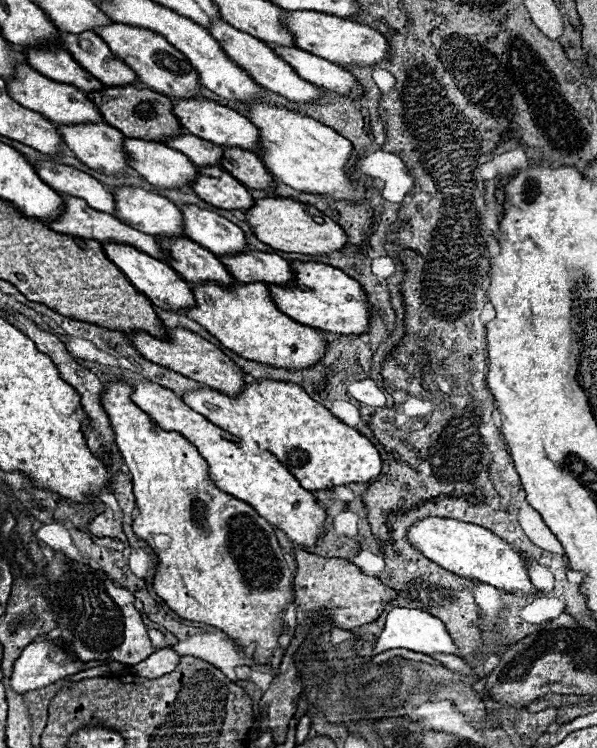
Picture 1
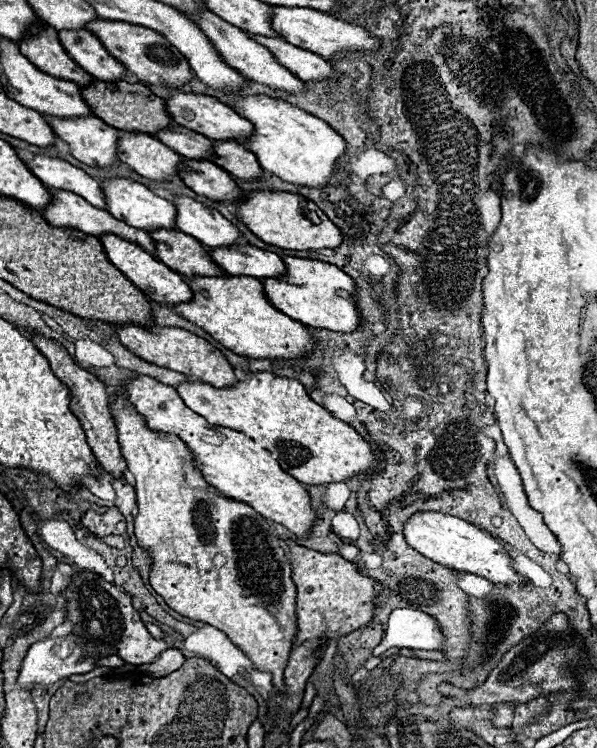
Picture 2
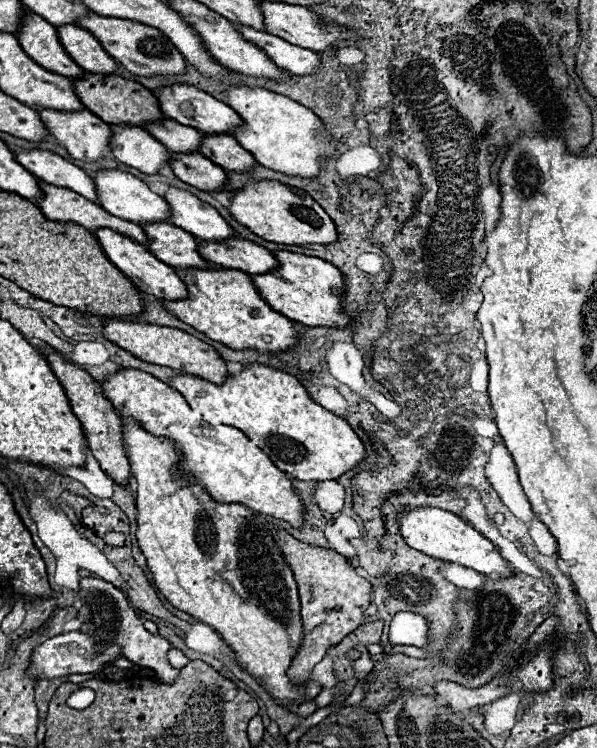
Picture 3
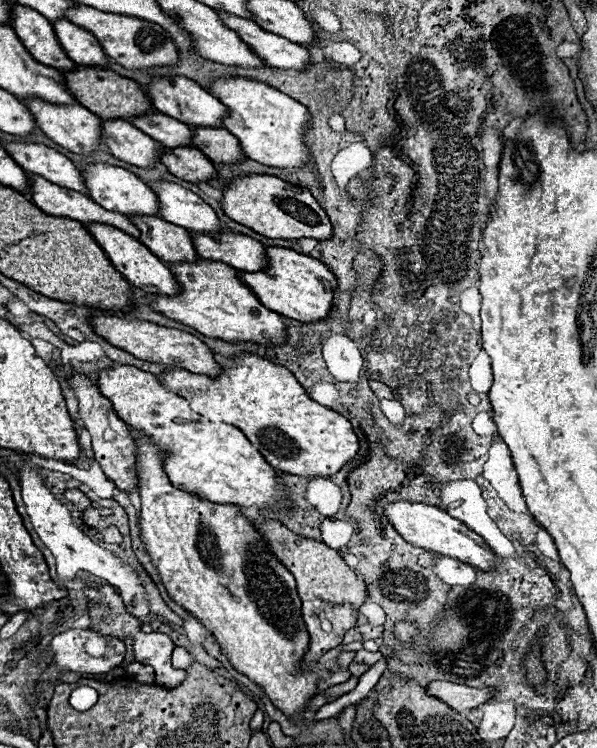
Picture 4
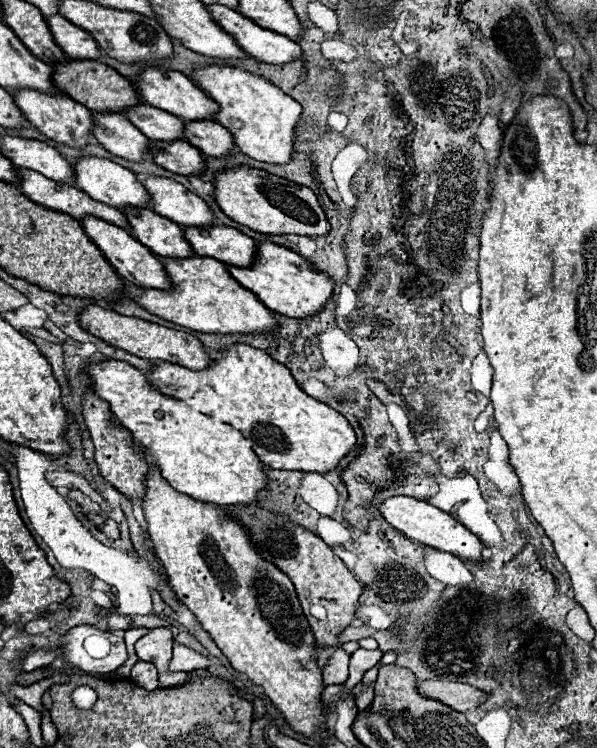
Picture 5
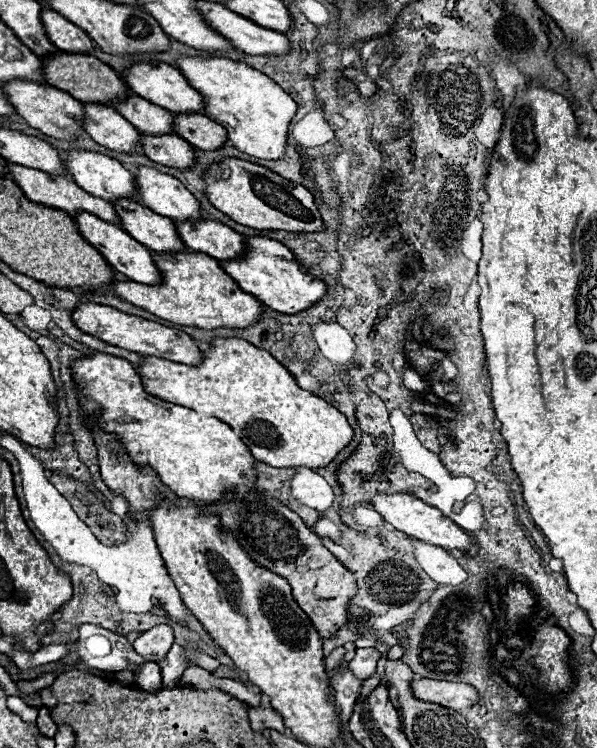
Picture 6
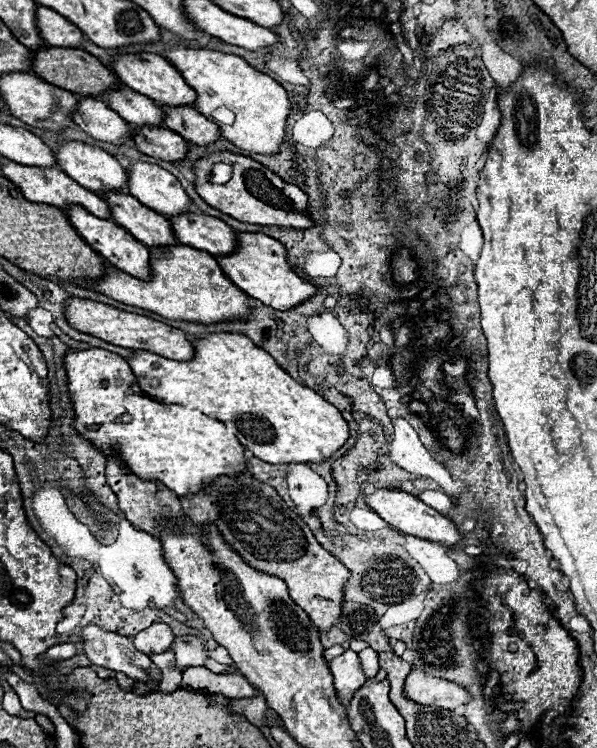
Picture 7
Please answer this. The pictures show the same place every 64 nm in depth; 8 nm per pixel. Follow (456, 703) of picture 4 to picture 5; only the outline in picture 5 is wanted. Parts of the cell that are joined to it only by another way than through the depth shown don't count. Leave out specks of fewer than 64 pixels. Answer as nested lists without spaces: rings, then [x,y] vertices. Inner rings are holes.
[[[418,682],[418,690],[422,696],[444,702],[458,712],[478,708],[488,698],[486,692],[462,682]]]

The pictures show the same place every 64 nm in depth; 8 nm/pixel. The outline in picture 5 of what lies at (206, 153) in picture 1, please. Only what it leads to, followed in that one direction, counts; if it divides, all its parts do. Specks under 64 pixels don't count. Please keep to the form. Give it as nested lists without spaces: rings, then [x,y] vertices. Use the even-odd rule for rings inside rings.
[[[146,102],[130,108],[128,112],[124,112],[124,116],[150,140],[162,140],[162,142],[184,140],[184,122]]]

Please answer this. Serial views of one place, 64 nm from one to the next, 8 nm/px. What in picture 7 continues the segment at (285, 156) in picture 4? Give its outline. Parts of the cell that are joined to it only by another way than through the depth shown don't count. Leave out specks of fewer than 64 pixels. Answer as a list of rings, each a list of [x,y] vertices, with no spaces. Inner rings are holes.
[[[176,46],[168,50],[168,62],[174,68],[178,68],[178,72],[184,76],[188,86],[196,90],[198,94],[196,108],[206,118],[214,120],[212,112],[220,106],[226,106],[236,114],[234,126],[218,124],[222,130],[222,138],[254,154],[262,154],[262,156],[278,154],[284,138],[286,118],[290,116],[292,104],[286,90],[276,80],[258,72],[242,58],[224,52],[214,52],[214,50],[190,50],[190,48]]]

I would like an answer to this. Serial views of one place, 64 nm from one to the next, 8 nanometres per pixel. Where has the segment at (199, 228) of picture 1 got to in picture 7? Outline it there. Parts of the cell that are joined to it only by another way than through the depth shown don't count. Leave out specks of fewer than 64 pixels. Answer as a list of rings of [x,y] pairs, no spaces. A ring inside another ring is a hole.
[[[132,162],[130,166],[128,190],[136,200],[166,216],[190,212],[192,200],[174,174],[148,162]]]

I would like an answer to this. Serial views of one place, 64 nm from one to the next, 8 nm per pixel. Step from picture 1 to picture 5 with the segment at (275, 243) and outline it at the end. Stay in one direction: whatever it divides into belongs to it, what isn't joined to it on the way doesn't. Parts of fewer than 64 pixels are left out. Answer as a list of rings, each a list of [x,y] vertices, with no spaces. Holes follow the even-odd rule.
[[[232,168],[216,178],[216,202],[222,212],[238,224],[244,224],[262,234],[296,234],[296,236],[324,236],[330,232],[324,210],[316,196],[306,186],[298,186],[280,176],[256,168]]]

